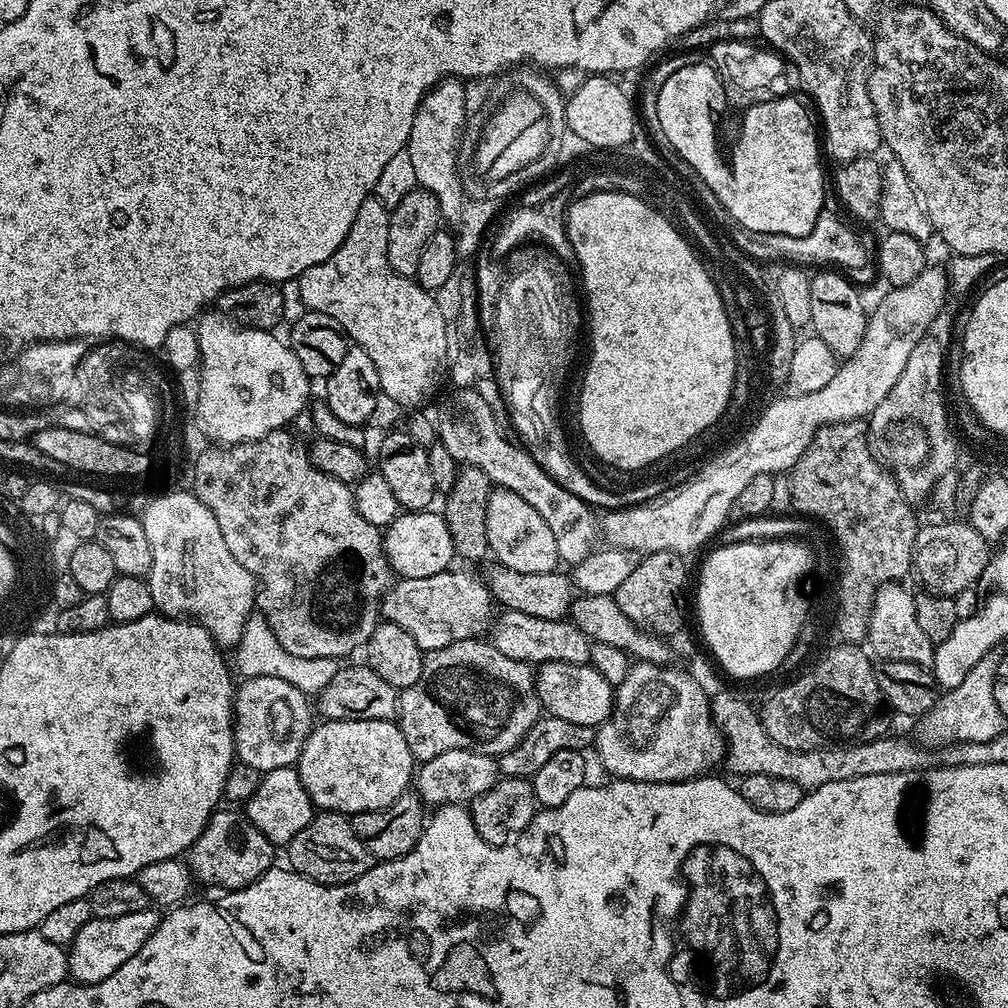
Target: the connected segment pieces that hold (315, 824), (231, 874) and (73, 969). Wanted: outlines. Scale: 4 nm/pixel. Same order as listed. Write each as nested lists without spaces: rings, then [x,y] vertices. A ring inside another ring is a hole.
[[[321,811],[313,815],[312,821],[286,845],[286,852],[287,867],[316,884],[345,884],[362,878],[362,874],[369,872],[374,866],[370,850],[366,850],[362,838],[354,834],[351,819],[343,812]]]
[[[213,812],[202,834],[198,834],[196,841],[189,846],[186,853],[188,871],[199,883],[201,880],[223,890],[245,888],[274,867],[275,860],[272,859],[278,852],[277,845],[270,843],[266,834],[255,828],[247,816],[236,812]]]
[[[149,906],[122,918],[94,918],[86,922],[86,926],[78,930],[67,949],[68,976],[77,984],[97,984],[110,978],[110,974],[114,974],[118,966],[130,962],[130,958],[134,958],[134,954],[142,950],[146,938],[154,934],[161,919],[161,913],[155,907]]]

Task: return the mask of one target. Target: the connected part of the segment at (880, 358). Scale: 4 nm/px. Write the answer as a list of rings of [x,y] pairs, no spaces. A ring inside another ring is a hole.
[[[932,266],[925,267],[924,272],[914,278],[914,282],[889,287],[889,292],[877,302],[876,309],[871,309],[866,334],[855,355],[837,367],[834,378],[830,378],[830,382],[826,382],[826,386],[817,392],[785,394],[781,401],[772,400],[769,410],[786,414],[796,412],[796,422],[798,414],[800,420],[806,420],[810,414],[820,412],[822,416],[816,416],[816,422],[823,422],[825,426],[836,424],[838,416],[840,424],[845,426],[851,425],[851,420],[871,417],[882,398],[894,390],[894,382],[902,378],[902,370],[906,370],[906,361],[910,359],[914,346],[918,346],[923,336],[929,335],[931,328],[928,327],[935,322],[936,315],[948,300],[948,288],[949,273]]]

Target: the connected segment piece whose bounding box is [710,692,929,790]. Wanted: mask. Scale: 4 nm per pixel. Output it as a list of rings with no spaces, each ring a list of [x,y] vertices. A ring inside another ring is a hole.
[[[720,692],[711,697],[712,719],[724,733],[726,741],[726,765],[737,777],[750,774],[766,774],[774,778],[786,778],[798,782],[805,790],[822,786],[826,782],[842,782],[866,774],[898,774],[923,769],[929,763],[928,756],[919,743],[908,740],[872,740],[869,744],[856,744],[853,748],[829,746],[809,752],[792,752],[772,742],[766,734],[761,717],[744,700],[732,692]]]

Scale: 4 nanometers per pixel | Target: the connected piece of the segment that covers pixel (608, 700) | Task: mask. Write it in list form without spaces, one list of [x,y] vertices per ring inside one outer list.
[[[546,662],[534,672],[534,687],[541,709],[554,718],[566,718],[566,722],[578,722],[578,726],[595,729],[612,715],[614,686],[590,664],[570,662]]]

